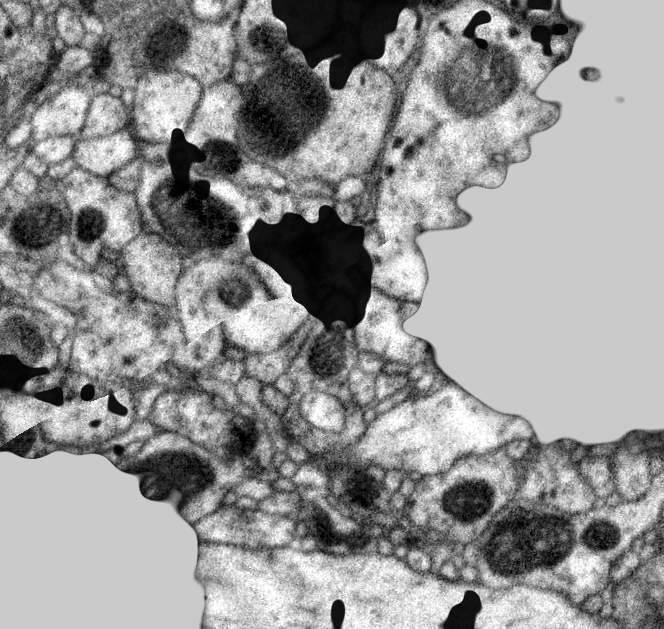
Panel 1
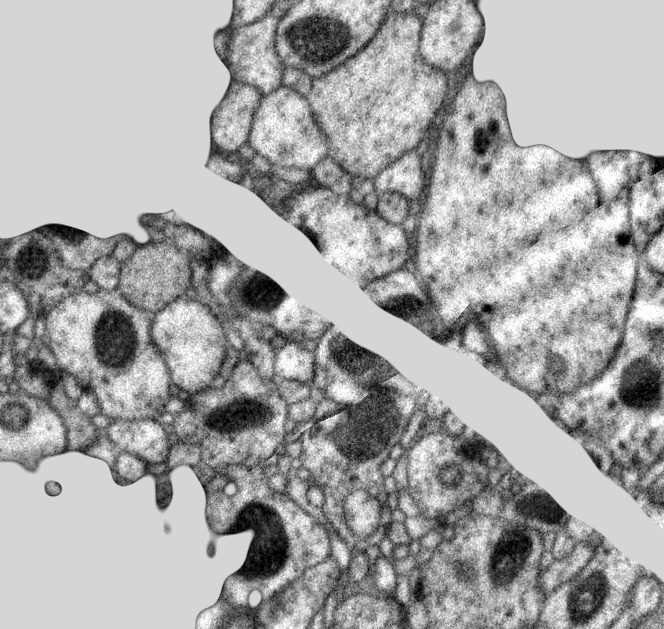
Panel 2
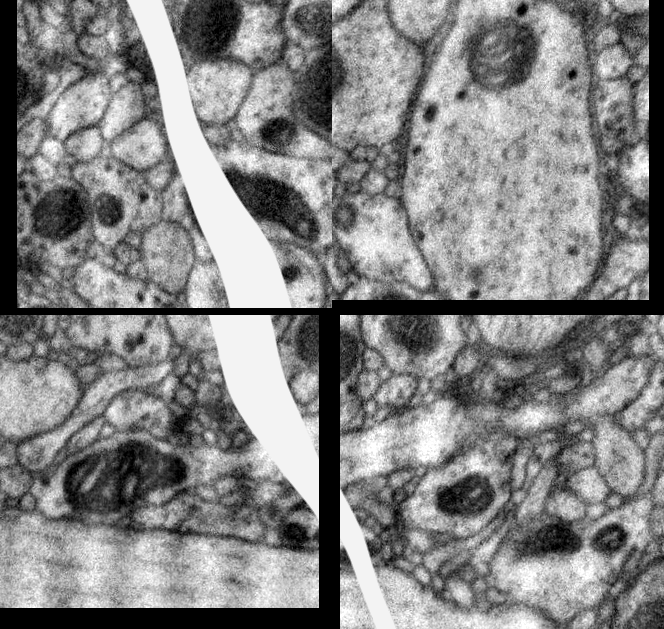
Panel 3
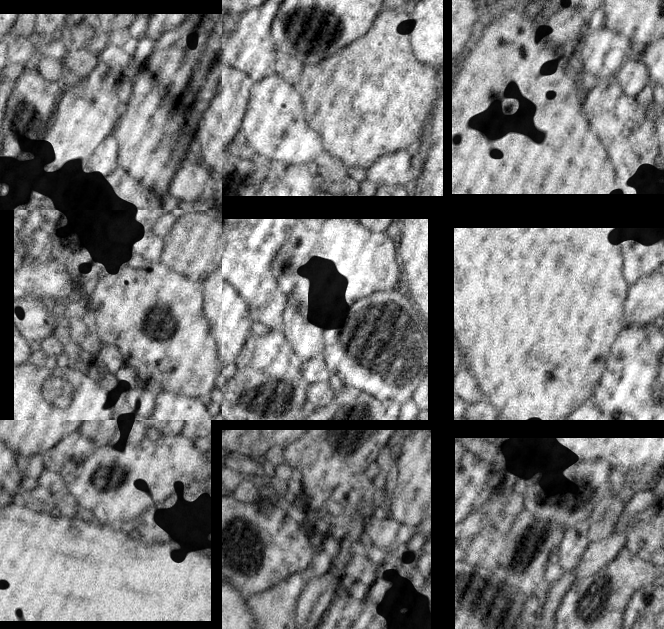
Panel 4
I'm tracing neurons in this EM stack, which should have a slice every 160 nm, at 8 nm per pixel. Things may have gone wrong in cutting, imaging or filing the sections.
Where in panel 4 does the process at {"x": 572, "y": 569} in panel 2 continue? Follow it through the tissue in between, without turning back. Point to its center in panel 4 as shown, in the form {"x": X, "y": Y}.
{"x": 599, "y": 554}

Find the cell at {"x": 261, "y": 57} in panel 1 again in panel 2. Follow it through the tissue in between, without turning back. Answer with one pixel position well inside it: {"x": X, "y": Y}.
{"x": 319, "y": 32}

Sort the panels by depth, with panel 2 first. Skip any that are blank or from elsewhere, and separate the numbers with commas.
2, 4, 3, 1

